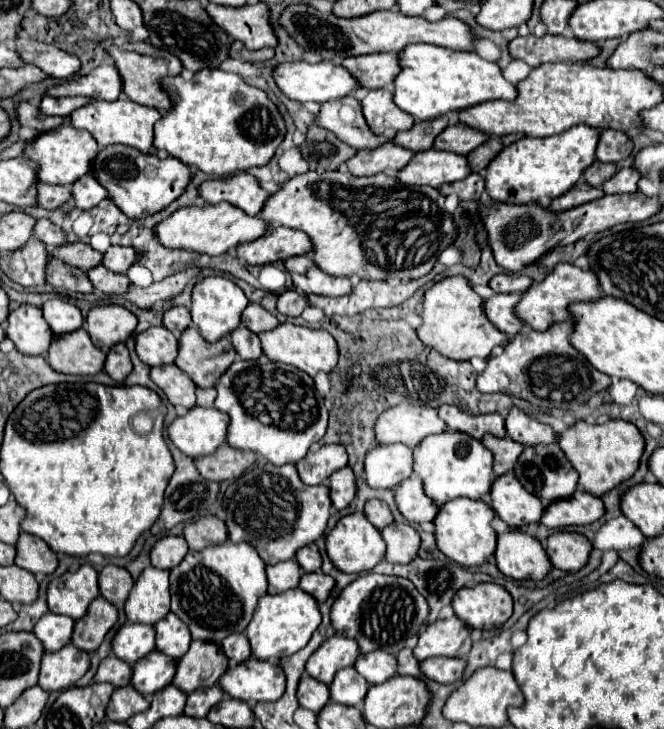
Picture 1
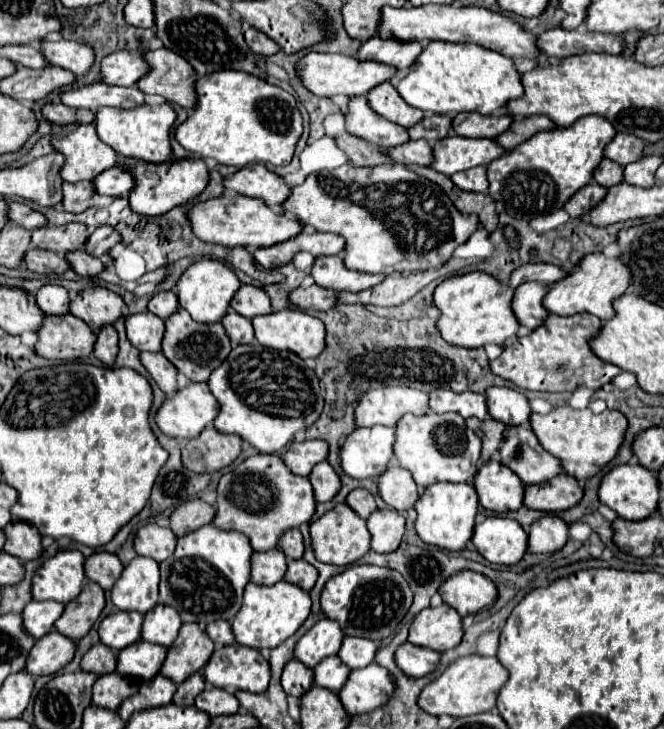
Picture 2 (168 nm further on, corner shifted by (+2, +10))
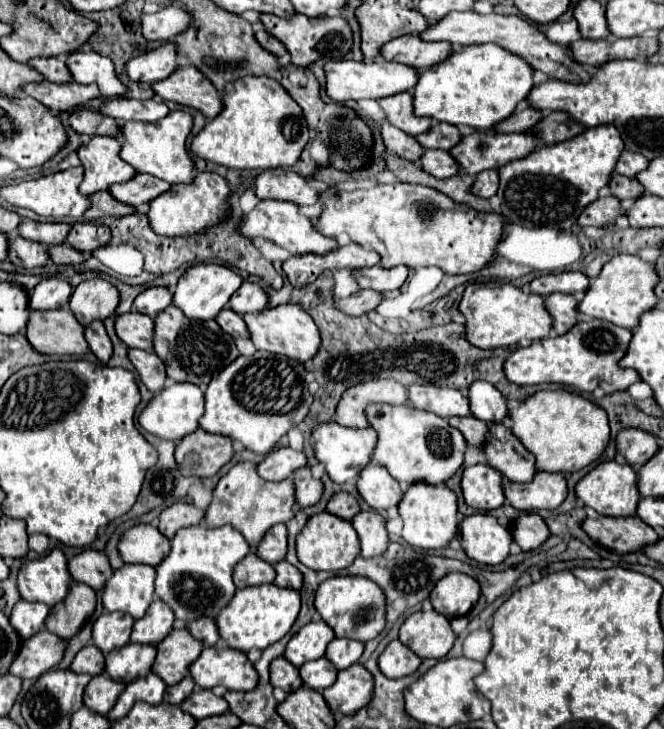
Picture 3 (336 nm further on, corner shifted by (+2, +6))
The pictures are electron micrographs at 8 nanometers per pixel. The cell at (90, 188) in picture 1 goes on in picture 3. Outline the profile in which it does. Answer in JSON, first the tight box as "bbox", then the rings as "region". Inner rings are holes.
{"bbox":[110,174,170,206],"region":[[[136,174],[130,182],[124,184],[114,184],[110,188],[110,194],[118,198],[118,202],[132,204],[132,206],[142,206],[160,196],[162,192],[170,190],[170,184],[164,180],[158,180],[150,174]]]}

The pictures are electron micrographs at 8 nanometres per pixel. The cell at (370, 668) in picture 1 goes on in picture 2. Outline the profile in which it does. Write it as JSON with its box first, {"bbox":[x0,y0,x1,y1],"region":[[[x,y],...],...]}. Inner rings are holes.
{"bbox":[338,636,378,670],"region":[[[346,636],[338,656],[342,658],[342,662],[348,668],[358,670],[358,668],[366,668],[368,664],[374,662],[374,652],[378,652],[376,642],[370,642],[366,638],[350,638],[350,636]]]}

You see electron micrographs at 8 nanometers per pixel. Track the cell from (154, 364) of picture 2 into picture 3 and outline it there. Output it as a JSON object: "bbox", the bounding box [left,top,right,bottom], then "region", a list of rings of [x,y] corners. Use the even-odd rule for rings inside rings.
{"bbox":[128,350,166,392],"region":[[[128,350],[128,358],[134,364],[136,372],[140,374],[140,380],[150,392],[158,392],[166,384],[166,370],[162,360],[154,352],[146,350]]]}

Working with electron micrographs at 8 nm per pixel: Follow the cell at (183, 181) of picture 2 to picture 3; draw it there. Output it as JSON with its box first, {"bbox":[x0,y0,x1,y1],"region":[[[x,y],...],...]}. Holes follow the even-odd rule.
{"bbox":[148,172,232,238],"region":[[[200,172],[192,184],[174,184],[166,194],[160,194],[150,202],[150,212],[148,212],[150,226],[156,234],[170,236],[170,238],[176,236],[190,238],[190,236],[204,234],[208,228],[216,226],[220,220],[228,216],[230,194],[232,190],[222,176],[214,172]]]}

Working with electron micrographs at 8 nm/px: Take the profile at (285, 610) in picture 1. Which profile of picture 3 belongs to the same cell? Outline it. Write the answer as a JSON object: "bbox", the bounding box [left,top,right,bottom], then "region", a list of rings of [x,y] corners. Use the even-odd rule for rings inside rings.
{"bbox":[216,584,300,652],"region":[[[262,584],[254,588],[244,588],[234,592],[234,600],[222,614],[218,614],[216,626],[218,634],[226,644],[234,650],[248,652],[252,648],[264,650],[266,646],[278,642],[282,636],[286,636],[300,612],[300,594],[290,588],[278,588],[274,584]]]}

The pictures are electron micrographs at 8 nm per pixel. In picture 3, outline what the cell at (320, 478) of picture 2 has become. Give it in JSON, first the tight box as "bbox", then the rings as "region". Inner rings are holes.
{"bbox":[294,468,322,508],"region":[[[300,468],[298,472],[294,472],[294,496],[296,496],[296,506],[306,508],[312,506],[320,500],[322,496],[322,482],[314,480],[310,474],[310,468]]]}

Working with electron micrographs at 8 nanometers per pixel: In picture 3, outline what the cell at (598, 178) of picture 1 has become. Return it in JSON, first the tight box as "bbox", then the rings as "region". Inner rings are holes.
{"bbox":[608,174,644,200],"region":[[[612,174],[612,180],[610,180],[608,186],[610,186],[612,194],[620,200],[636,200],[644,192],[644,186],[638,184],[636,178],[626,178],[626,176],[620,176],[620,174]]]}

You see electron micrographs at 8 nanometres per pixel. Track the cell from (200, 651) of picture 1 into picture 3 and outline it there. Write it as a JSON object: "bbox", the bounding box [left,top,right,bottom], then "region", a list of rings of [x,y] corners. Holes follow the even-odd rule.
{"bbox":[152,628,202,686],"region":[[[186,628],[170,632],[156,644],[156,660],[152,672],[158,674],[168,686],[180,682],[188,674],[188,666],[200,656],[202,642],[192,638]]]}

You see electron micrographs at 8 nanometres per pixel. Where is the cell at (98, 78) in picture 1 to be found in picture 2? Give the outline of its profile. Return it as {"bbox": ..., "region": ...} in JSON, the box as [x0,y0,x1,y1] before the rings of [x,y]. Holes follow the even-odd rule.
{"bbox":[100,52,146,86],"region":[[[114,52],[100,62],[100,82],[116,86],[132,86],[146,74],[146,62],[142,54]]]}

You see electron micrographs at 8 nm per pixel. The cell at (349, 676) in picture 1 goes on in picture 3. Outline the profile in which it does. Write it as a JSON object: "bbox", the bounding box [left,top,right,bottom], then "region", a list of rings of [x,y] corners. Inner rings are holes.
{"bbox":[300,658,338,690],"region":[[[318,658],[312,662],[306,662],[300,668],[300,678],[306,686],[314,688],[314,690],[324,690],[330,684],[336,682],[336,674],[338,670],[334,668],[334,664],[330,664],[326,658]]]}

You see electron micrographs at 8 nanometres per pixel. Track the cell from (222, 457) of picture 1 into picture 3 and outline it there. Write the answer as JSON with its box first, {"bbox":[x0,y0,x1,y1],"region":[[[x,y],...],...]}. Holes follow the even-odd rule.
{"bbox":[176,428,232,476],"region":[[[202,428],[176,444],[176,462],[184,476],[214,476],[226,462],[230,462],[232,454],[230,438],[210,434]]]}

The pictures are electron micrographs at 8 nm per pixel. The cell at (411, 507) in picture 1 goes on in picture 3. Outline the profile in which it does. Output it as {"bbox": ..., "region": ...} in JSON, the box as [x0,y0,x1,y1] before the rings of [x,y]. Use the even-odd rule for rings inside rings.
{"bbox":[356,462,402,510],"region":[[[374,462],[366,464],[366,468],[360,470],[356,490],[362,496],[362,500],[374,510],[386,510],[398,506],[398,500],[402,498],[400,484],[388,474],[386,468]]]}

